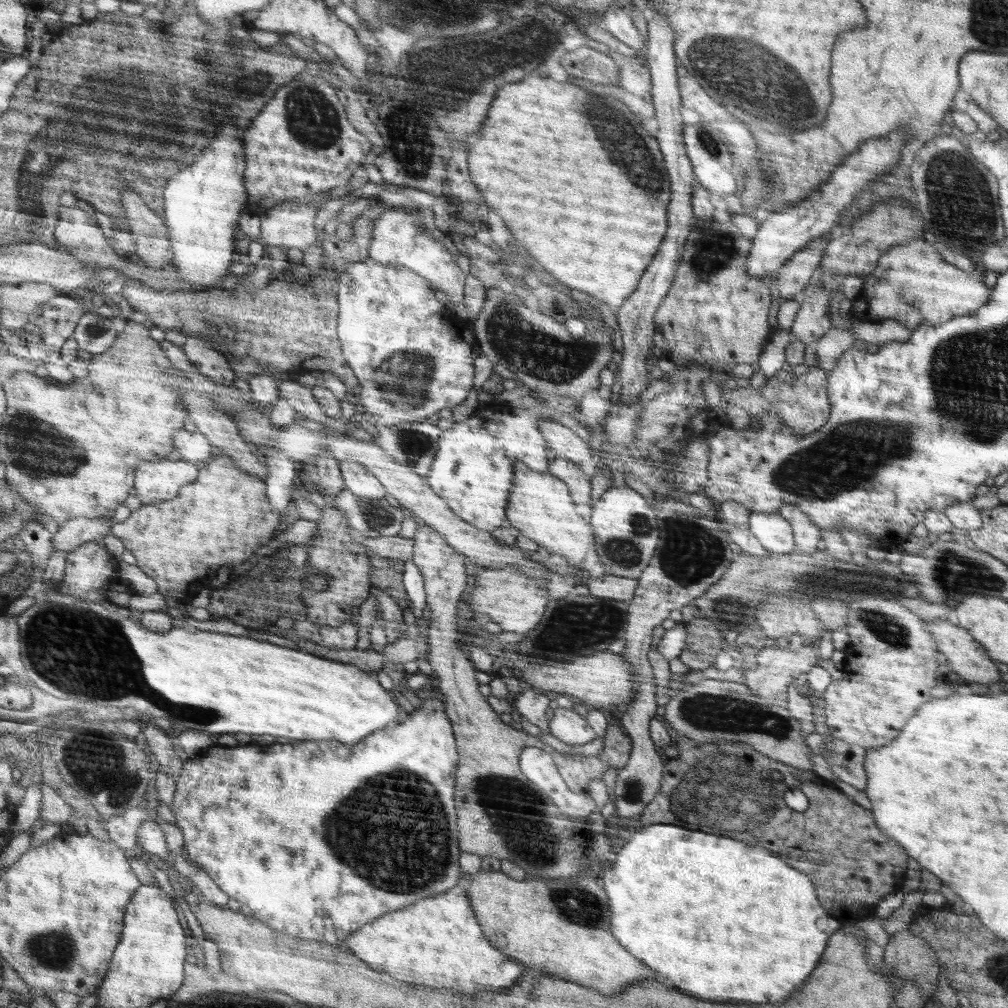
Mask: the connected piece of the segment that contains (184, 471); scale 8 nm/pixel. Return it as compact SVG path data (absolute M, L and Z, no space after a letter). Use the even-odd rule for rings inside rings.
M181 460L138 464L135 494L143 505L177 499L178 493L197 480L198 465Z

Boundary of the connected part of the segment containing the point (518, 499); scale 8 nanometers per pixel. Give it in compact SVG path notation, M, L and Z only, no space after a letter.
M516 464L514 468L518 468L518 480L515 480L511 491L507 524L517 528L523 536L530 538L550 554L566 558L573 566L588 564L588 552L596 552L597 534L591 524L574 512L575 503L564 481L550 474L532 472L524 464Z

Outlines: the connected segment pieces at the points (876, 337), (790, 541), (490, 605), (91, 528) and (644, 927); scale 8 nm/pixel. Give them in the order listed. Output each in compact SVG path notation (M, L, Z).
M891 318L880 323L858 322L848 331L855 336L855 339L878 346L886 344L888 341L906 342L912 334L912 330L904 328L902 324Z
M753 512L749 517L749 529L770 553L788 554L795 551L792 527L778 512Z
M485 567L484 571L476 575L475 585L467 601L468 606L475 614L489 617L503 631L530 632L542 620L548 602L547 590L544 590L544 585L539 585L533 577L526 576L521 570L514 567L503 569Z
M77 517L66 521L58 527L58 531L53 534L52 551L62 551L66 553L78 550L82 544L88 544L92 541L101 541L106 535L111 532L111 518L98 518L92 520L84 517Z
M660 823L650 826L641 826L631 830L615 850L614 864L607 868L608 872L600 872L599 879L606 884L605 892L610 892L610 904L614 904L614 932L618 932L618 940L638 956L638 960L646 960L650 968L658 974L664 974L672 980L675 987L682 993L698 996L702 1000L727 1003L728 1000L744 1000L744 1002L782 1002L794 988L798 988L808 974L816 968L822 952L828 946L828 938L832 938L836 924L840 929L840 922L830 918L820 905L811 877L806 876L801 870L792 868L788 862L778 858L776 854L764 848L752 848L744 842L732 840L717 834L708 834L700 830L690 830L682 826Z

